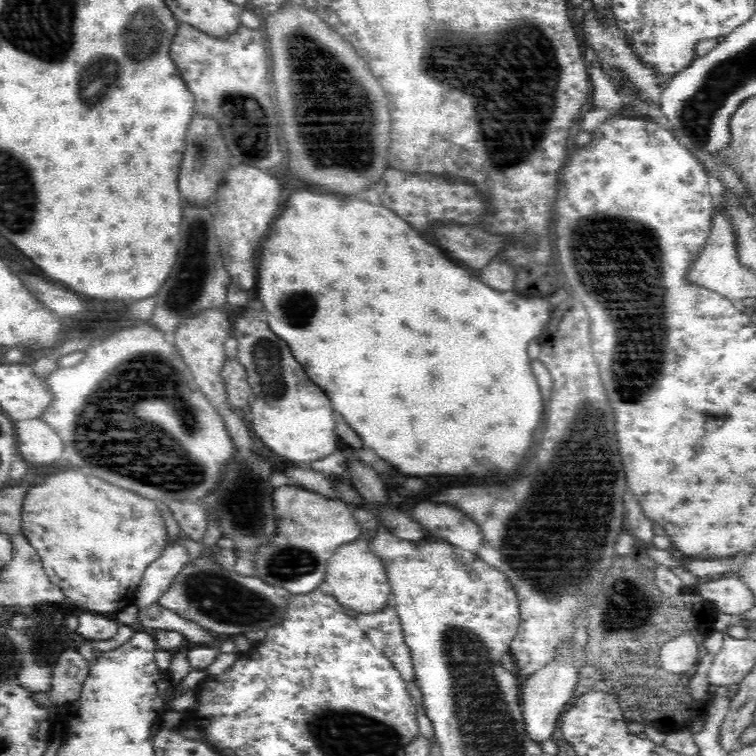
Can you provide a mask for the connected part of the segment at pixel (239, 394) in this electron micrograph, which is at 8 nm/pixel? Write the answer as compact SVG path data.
M227 359L220 372L220 378L223 380L223 388L227 392L227 402L242 408L248 406L252 400L253 388L248 380L246 367L240 361Z

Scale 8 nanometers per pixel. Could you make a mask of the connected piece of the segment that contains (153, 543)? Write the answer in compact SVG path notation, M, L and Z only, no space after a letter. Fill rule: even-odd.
M76 470L58 472L46 480L30 488L24 498L21 532L39 554L50 582L76 584L58 588L63 590L64 601L80 611L111 615L132 606L146 567L167 547L161 504ZM98 568L100 582L94 576Z

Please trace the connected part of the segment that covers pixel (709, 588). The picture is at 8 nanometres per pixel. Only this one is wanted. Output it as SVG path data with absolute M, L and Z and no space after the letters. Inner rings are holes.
M675 565L669 568L684 581L686 587L691 587L693 590L697 588L702 598L714 603L717 612L740 615L754 607L753 592L734 573L715 576L710 581L704 580L698 583L694 575L690 575L688 570L684 570L681 566Z

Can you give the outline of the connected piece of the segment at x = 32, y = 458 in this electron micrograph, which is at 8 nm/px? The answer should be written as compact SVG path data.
M40 418L19 420L16 438L20 458L32 464L56 462L65 449L62 439Z

